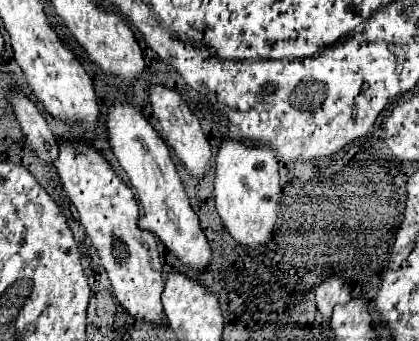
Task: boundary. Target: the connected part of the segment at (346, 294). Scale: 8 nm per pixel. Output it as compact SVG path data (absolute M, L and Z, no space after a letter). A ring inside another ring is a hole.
M328 278L316 288L316 308L324 320L330 320L332 308L336 304L346 304L350 300L350 290L338 278Z

